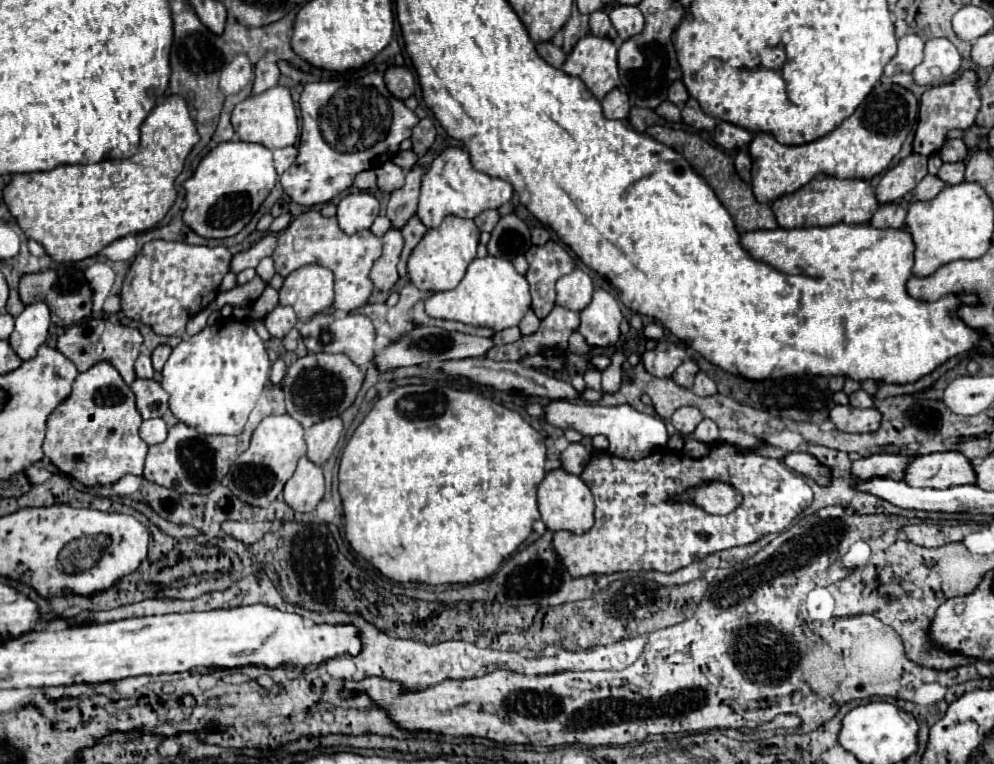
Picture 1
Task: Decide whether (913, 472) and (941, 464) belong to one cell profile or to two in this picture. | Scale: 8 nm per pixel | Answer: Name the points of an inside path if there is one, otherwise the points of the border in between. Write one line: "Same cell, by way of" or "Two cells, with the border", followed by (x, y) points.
Same cell, by way of (942, 459)

